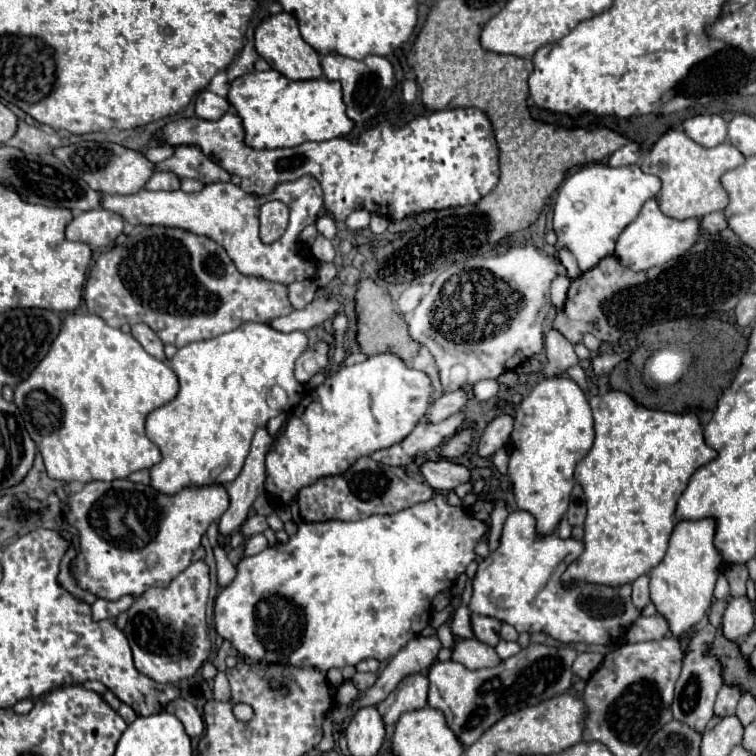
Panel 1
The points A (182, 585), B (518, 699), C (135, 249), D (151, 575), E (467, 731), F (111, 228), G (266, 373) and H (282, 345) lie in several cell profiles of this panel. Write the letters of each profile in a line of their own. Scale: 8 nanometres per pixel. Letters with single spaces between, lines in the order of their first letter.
A
B E
C
D
F
G H

